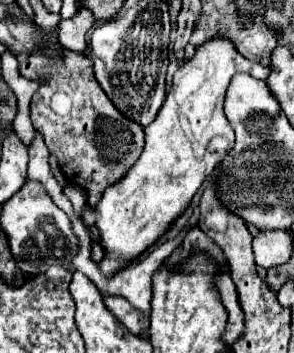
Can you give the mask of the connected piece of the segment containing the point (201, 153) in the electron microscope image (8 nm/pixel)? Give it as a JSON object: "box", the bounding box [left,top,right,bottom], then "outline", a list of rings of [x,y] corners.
{"box":[81,35,269,275],"outline":[[[221,35],[199,45],[193,59],[177,69],[163,107],[155,121],[145,127],[145,149],[133,165],[133,171],[103,193],[95,211],[89,211],[85,205],[81,219],[87,225],[97,225],[101,231],[101,245],[105,247],[101,269],[105,275],[111,275],[137,259],[157,237],[161,237],[187,209],[201,183],[233,147],[235,133],[223,113],[223,101],[227,87],[237,73],[267,79],[269,67],[245,59],[235,49],[233,41]]]}

